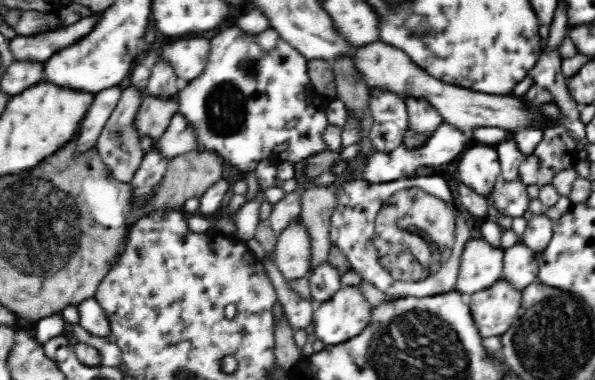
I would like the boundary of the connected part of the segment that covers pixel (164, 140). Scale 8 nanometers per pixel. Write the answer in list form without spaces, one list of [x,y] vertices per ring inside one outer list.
[[[181,114],[173,117],[168,129],[157,139],[155,145],[168,159],[186,152],[207,151],[197,139],[192,122],[188,122]]]

